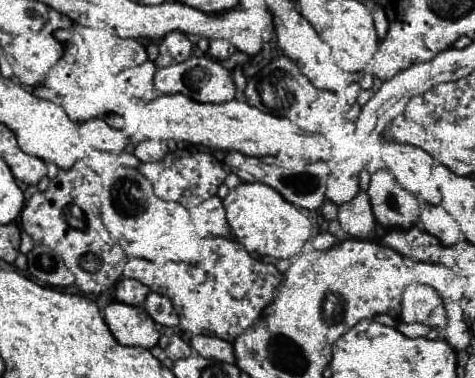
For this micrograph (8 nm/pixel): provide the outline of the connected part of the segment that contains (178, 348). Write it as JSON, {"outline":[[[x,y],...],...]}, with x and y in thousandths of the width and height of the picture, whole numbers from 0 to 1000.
{"outline":[[[362,889],[362,905],[358,905],[358,915],[349,921],[349,937],[354,937],[358,952],[379,952],[379,947],[387,947],[387,942],[400,942],[400,937],[404,937],[404,921],[400,921],[400,910],[392,910],[383,894]]]}

